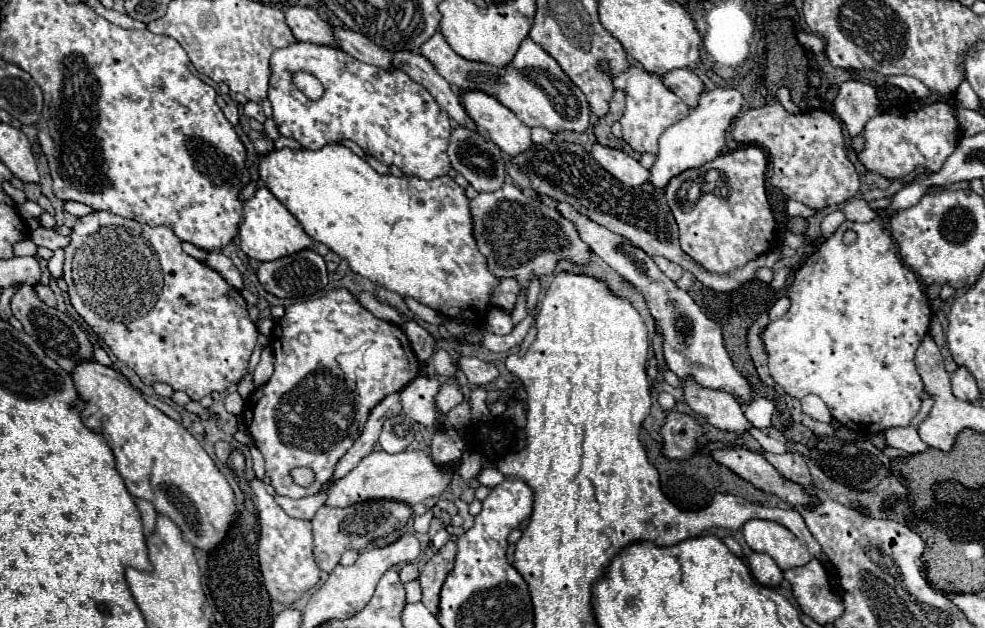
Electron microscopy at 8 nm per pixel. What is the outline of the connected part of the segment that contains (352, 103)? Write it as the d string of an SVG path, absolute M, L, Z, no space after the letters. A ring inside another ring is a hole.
M294 42L288 48L280 48L270 58L270 88L268 88L268 100L274 108L274 122L282 136L298 140L308 150L320 150L328 144L338 144L340 140L352 140L356 142L366 154L374 156L386 166L398 166L404 174L416 176L422 180L434 180L438 176L446 176L450 166L446 148L450 140L450 116L444 112L432 94L416 84L406 72L400 70L388 70L372 64L364 64L356 60L354 56L346 54L344 50L332 48L332 46L320 46L312 42ZM294 72L312 72L324 86L324 96L320 100L306 98L296 86L294 86Z

